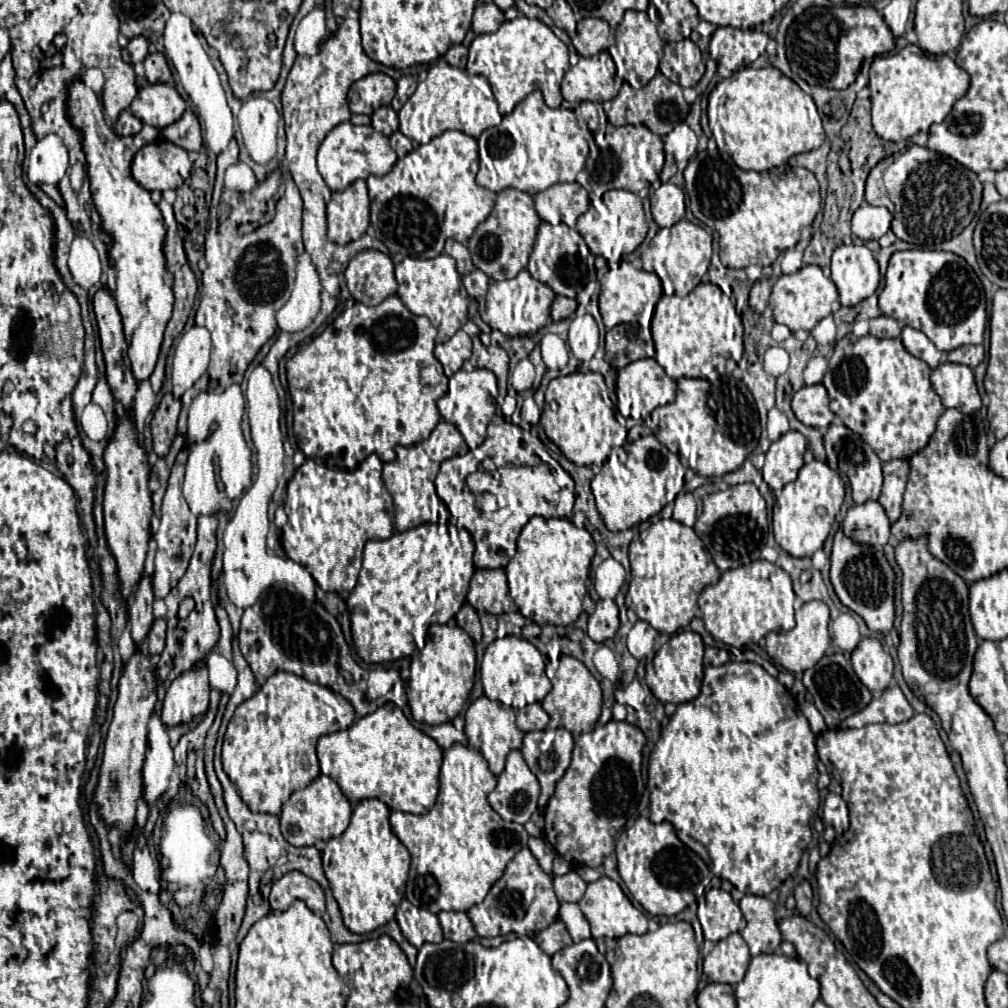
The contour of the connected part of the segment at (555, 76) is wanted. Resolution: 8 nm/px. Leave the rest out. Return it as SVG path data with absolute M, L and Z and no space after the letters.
M526 16L506 20L492 34L476 36L476 40L470 44L466 64L468 74L484 76L490 82L502 116L510 114L514 106L534 90L544 94L550 108L558 108L564 100L560 94L560 82L568 68L568 46L542 20L530 20Z

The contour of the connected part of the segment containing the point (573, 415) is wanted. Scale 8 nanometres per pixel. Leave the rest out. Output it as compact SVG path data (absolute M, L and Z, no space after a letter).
M574 372L554 378L546 388L545 403L550 410L542 410L540 425L549 440L576 466L602 466L610 452L626 442L626 428L614 418L614 404L602 374Z

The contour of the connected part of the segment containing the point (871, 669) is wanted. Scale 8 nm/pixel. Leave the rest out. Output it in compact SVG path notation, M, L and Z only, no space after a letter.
M862 638L852 652L852 666L860 682L872 692L880 694L888 688L894 672L894 662L890 654L884 652L878 638Z

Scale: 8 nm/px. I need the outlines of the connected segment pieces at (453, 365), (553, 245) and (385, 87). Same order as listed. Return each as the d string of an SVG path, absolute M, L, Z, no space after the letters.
M458 330L448 342L444 344L436 344L436 358L440 360L440 364L444 366L444 374L452 376L454 372L458 372L464 364L464 360L470 358L472 354L472 340L466 332Z
M542 222L542 226L538 228L538 238L536 238L534 250L530 254L528 270L536 280L548 284L556 294L570 296L570 298L574 298L590 280L592 282L596 280L592 252L588 250L588 246L582 240L582 236L578 234L578 230L568 228L566 224L552 226L548 222Z
M374 72L352 84L348 93L348 105L354 114L372 114L380 106L388 106L396 96L396 82L382 74Z

